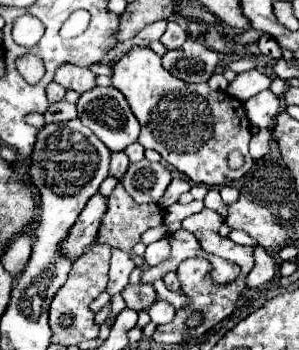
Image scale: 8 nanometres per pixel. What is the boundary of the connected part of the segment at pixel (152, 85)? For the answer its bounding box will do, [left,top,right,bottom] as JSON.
[112,48,254,188]

